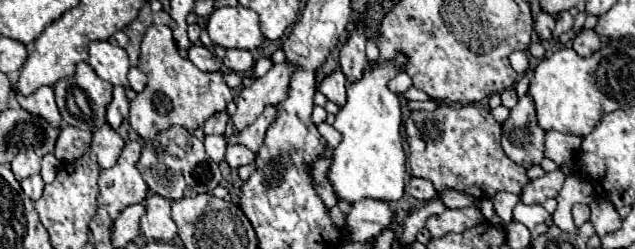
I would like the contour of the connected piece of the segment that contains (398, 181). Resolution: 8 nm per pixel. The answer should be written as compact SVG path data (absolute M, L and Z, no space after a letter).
M398 53L394 59L380 59L378 63L368 65L360 81L348 83L346 103L340 107L334 123L344 139L334 149L332 167L328 171L328 179L334 185L338 199L356 203L366 197L384 201L396 201L402 197L406 173L406 155L400 137L402 111L398 95L388 89L388 81L402 73L406 65L408 57L404 53Z

